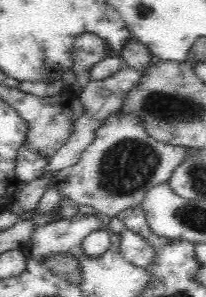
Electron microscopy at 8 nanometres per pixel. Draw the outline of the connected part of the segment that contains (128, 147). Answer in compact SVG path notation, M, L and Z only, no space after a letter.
M119 112L116 115L110 115L102 123L100 131L96 131L96 139L82 152L80 159L74 165L58 172L45 189L55 187L61 199L69 201L81 211L90 211L96 216L112 219L130 207L141 207L150 188L168 182L174 171L178 169L178 165L186 161L187 153L187 147L174 146L152 139L146 133L141 119Z

